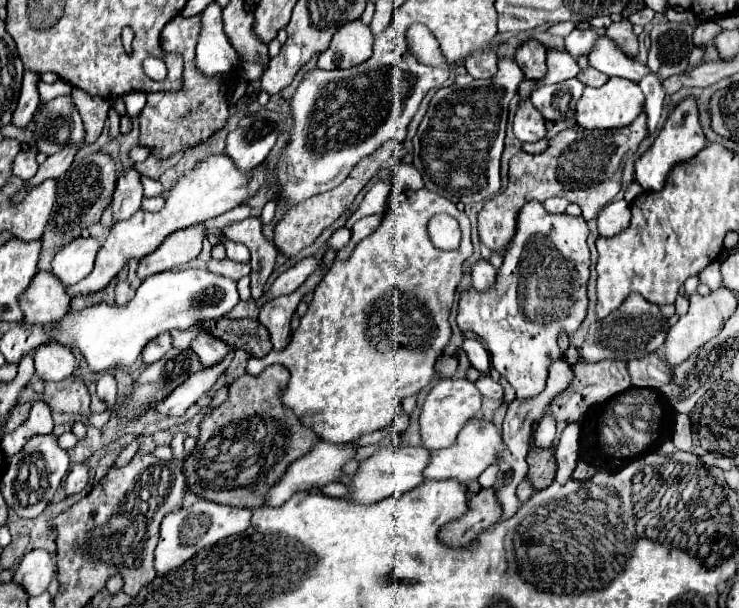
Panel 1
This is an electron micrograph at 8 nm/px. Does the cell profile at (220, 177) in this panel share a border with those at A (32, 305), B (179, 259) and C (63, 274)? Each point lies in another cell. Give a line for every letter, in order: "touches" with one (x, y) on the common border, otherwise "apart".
A: touches (67, 295)
B: touches (169, 235)
C: touches (91, 269)

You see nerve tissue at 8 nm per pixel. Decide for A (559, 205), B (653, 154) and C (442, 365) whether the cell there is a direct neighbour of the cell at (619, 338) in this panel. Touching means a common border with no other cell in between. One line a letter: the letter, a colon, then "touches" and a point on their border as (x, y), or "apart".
A: apart
B: apart
C: apart

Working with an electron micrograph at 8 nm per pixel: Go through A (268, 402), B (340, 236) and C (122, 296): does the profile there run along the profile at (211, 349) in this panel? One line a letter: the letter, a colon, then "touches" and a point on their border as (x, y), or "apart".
A: apart
B: apart
C: apart

